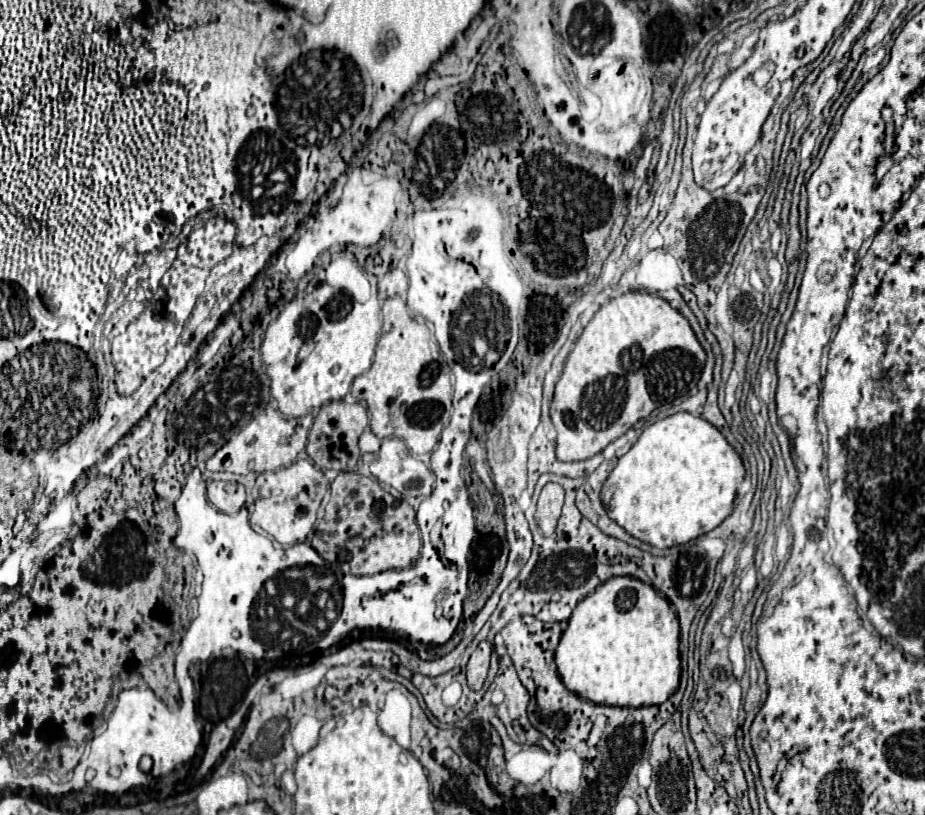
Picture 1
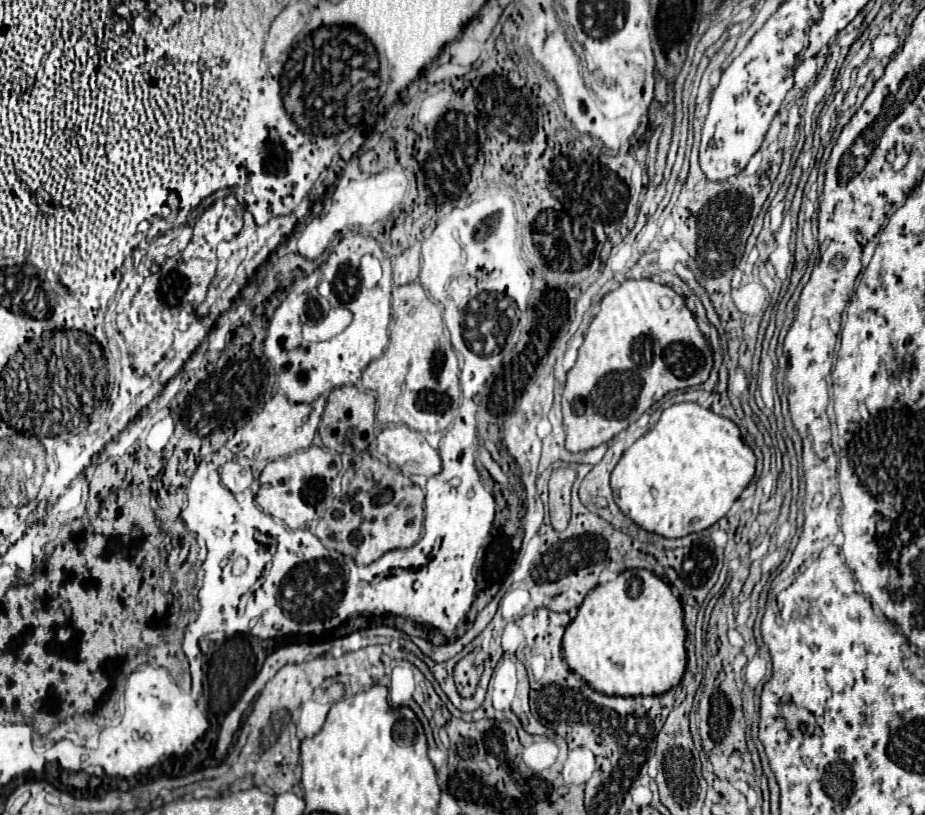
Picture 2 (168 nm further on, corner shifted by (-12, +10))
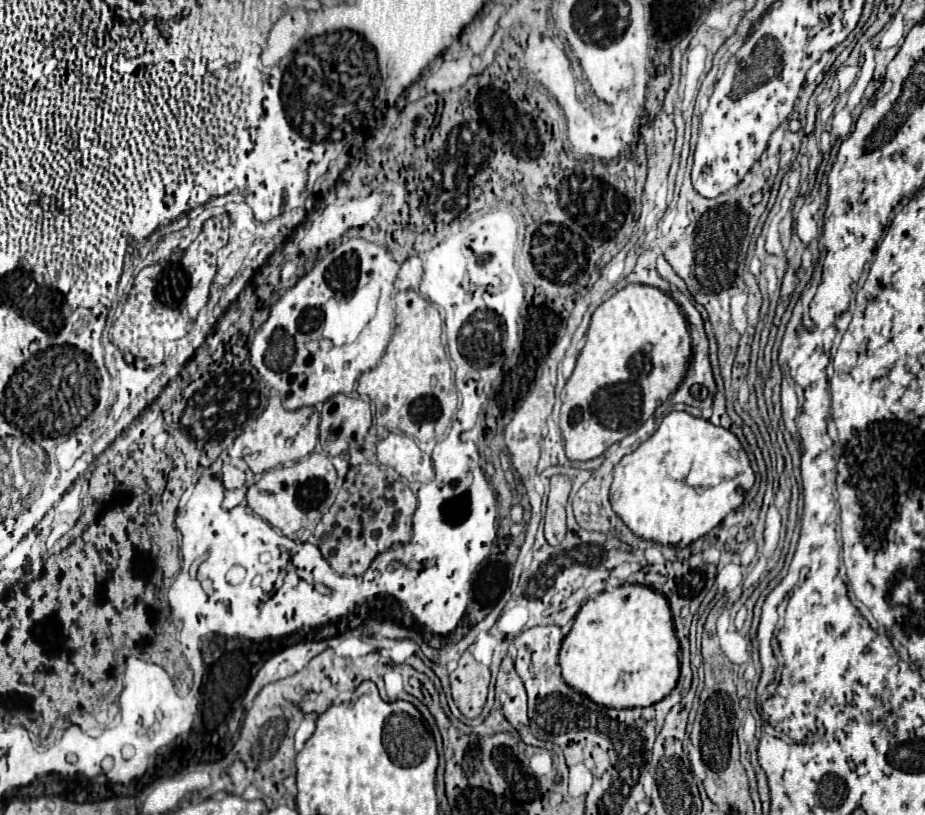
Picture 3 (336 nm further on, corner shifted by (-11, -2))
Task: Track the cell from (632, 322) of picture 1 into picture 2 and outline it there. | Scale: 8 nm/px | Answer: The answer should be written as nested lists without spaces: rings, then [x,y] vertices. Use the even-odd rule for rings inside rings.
[[[626,279],[616,291],[610,291],[600,301],[600,309],[592,319],[588,333],[584,335],[578,361],[568,371],[568,381],[562,391],[566,449],[578,453],[608,443],[666,393],[704,383],[710,375],[710,369],[710,343],[700,333],[692,311],[684,305],[684,297],[680,297],[672,287],[652,279]]]

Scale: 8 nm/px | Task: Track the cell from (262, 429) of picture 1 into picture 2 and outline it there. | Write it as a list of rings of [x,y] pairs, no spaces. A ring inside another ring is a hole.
[[[276,393],[264,405],[264,409],[246,427],[242,427],[226,445],[236,455],[246,455],[248,459],[258,459],[258,461],[262,461],[262,459],[272,461],[272,459],[278,459],[278,457],[292,453],[292,451],[308,449],[314,441],[322,411],[324,411],[322,397],[318,397],[310,405],[304,405],[304,403],[290,403],[284,395]]]

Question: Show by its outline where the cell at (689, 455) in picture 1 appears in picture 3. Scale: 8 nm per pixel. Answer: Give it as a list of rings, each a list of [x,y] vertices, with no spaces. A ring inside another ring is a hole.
[[[671,411],[645,443],[619,461],[613,471],[609,497],[613,511],[637,537],[667,547],[687,547],[717,527],[729,511],[737,509],[753,487],[753,481],[755,473],[749,457],[729,429],[717,427],[711,421],[693,417],[685,411]]]

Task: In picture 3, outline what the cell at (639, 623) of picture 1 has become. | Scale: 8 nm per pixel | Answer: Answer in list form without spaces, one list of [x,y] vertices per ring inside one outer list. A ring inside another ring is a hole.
[[[621,585],[613,591],[599,593],[587,601],[577,613],[571,631],[563,639],[559,653],[559,665],[565,675],[565,683],[579,693],[585,693],[591,701],[603,707],[627,709],[649,707],[667,697],[679,679],[679,639],[673,627],[673,615],[667,599],[643,585]]]

